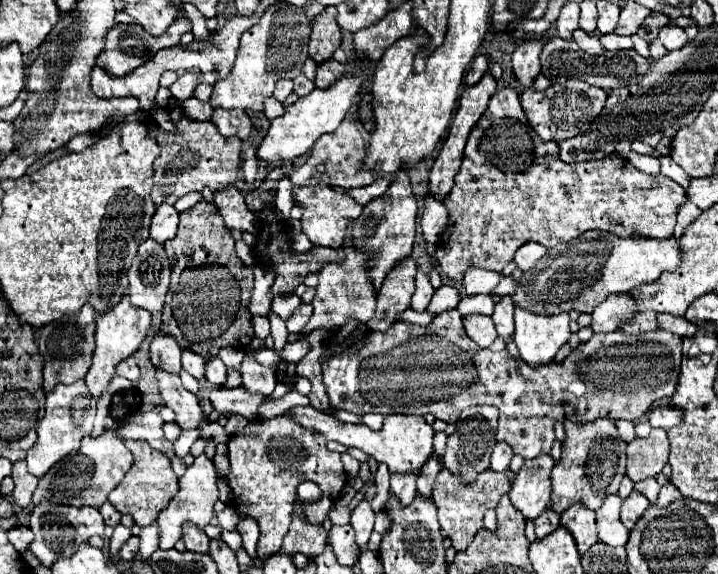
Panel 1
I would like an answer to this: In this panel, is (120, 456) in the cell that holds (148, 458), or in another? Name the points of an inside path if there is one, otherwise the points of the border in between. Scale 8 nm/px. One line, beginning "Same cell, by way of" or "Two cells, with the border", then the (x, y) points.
Two cells, with the border (119, 484), (133, 465), (133, 455), (126, 444), (129, 440), (146, 440), (151, 446), (168, 456), (174, 470)

